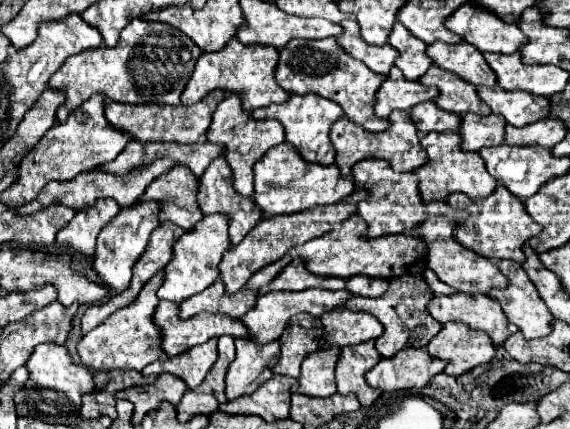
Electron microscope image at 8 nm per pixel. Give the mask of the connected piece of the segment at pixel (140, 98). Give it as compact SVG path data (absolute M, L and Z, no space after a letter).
M133 19L121 33L115 47L85 49L69 57L61 69L51 77L49 87L63 89L67 99L57 111L59 123L85 103L91 95L103 93L107 99L121 103L169 103L179 105L181 93L195 69L195 59L203 51L179 29L165 23Z

